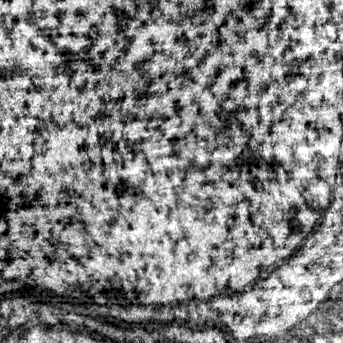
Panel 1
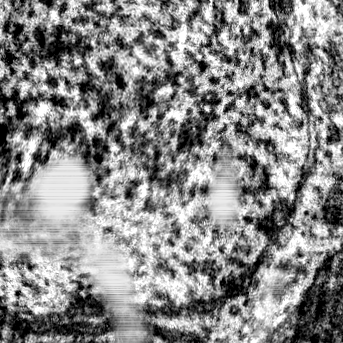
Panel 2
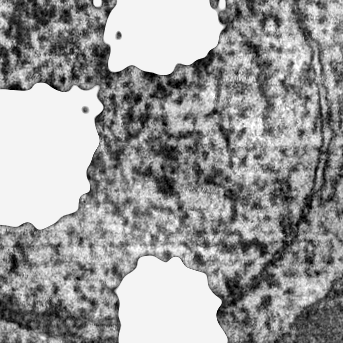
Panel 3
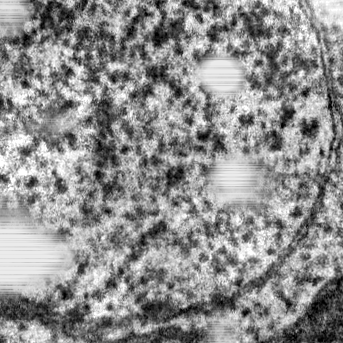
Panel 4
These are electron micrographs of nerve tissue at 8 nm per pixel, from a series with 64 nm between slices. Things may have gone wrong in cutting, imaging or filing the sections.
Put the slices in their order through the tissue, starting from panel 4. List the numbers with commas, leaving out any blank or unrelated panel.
4, 3, 1, 2

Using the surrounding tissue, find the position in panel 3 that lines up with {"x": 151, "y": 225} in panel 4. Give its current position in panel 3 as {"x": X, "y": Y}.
{"x": 136, "y": 233}

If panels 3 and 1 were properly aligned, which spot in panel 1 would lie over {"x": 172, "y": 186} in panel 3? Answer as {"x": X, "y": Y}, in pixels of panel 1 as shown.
{"x": 199, "y": 165}

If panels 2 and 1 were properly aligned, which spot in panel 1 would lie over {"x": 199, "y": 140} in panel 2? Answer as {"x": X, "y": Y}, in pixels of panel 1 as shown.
{"x": 226, "y": 135}

